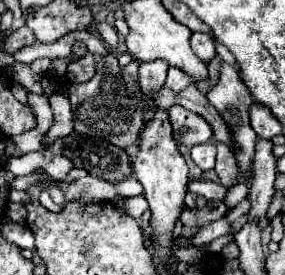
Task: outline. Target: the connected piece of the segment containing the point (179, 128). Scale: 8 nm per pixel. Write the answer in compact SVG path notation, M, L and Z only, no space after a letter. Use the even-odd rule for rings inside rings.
M179 104L169 108L169 120L173 126L173 138L181 146L191 148L195 144L211 142L211 138L213 138L213 130L207 124L207 120L195 112L185 110Z

